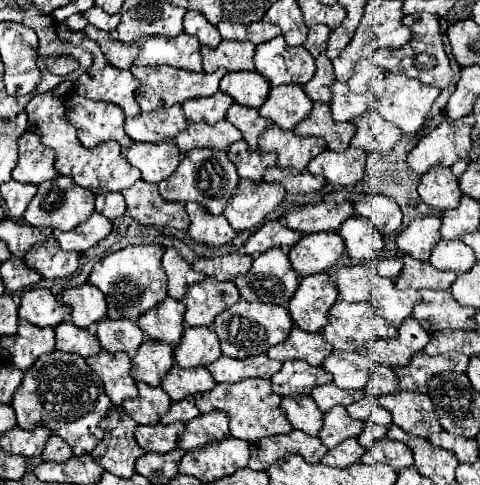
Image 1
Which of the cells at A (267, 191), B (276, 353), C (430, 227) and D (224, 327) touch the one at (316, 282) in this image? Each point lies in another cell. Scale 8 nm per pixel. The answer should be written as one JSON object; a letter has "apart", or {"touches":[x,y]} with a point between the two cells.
{"A":"apart","B":{"touches":[306,331]},"C":"apart","D":{"touches":[291,315]}}

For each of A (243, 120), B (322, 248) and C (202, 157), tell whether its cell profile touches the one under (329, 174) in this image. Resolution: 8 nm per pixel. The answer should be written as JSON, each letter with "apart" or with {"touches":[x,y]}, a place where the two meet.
{"A":"apart","B":"apart","C":"apart"}

